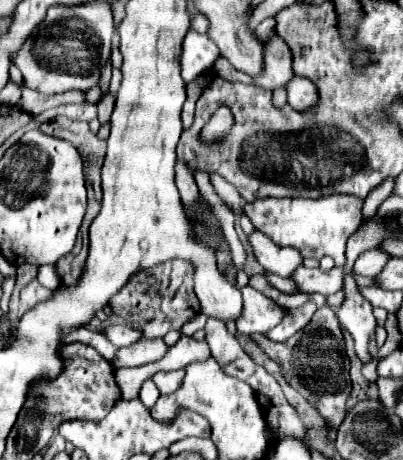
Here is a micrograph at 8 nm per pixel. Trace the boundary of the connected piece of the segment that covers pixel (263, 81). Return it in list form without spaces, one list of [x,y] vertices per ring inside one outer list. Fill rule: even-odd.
[[[272,35],[264,45],[264,65],[258,75],[254,75],[254,85],[262,89],[278,89],[286,85],[294,77],[292,59],[288,53],[288,45],[278,35]]]

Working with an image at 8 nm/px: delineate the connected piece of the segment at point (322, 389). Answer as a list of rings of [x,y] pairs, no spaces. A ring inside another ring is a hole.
[[[324,307],[318,309],[312,317],[312,321],[294,337],[290,337],[284,343],[272,343],[268,341],[264,335],[250,335],[252,341],[258,343],[258,347],[270,357],[276,359],[280,363],[282,375],[284,379],[302,393],[304,399],[308,401],[320,401],[328,395],[334,397],[334,407],[336,409],[328,409],[328,415],[324,415],[332,425],[340,425],[344,415],[346,415],[346,399],[350,395],[352,383],[350,383],[350,359],[344,351],[344,335],[342,335],[342,327],[334,315],[332,309]]]

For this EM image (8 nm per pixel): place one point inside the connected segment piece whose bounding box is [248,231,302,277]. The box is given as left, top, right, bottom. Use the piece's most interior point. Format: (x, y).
(275, 259)

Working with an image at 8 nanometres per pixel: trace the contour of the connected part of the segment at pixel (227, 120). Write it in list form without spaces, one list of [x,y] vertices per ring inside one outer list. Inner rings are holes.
[[[220,107],[220,109],[212,115],[212,119],[204,125],[204,129],[200,131],[200,141],[202,141],[204,145],[222,141],[222,139],[230,133],[232,125],[234,125],[234,117],[232,117],[230,109],[228,109],[228,107]]]

